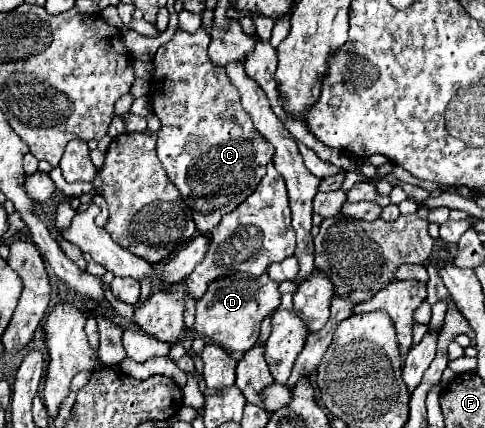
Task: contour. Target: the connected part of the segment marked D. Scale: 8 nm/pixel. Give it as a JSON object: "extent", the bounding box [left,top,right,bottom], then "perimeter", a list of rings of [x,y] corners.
{"extent":[194,274,280,352],"perimeter":[[[230,274],[210,284],[208,292],[202,296],[202,300],[196,302],[196,322],[194,330],[200,334],[206,342],[214,342],[222,346],[228,352],[250,350],[258,336],[260,336],[260,324],[262,320],[274,312],[280,306],[280,290],[274,280],[270,280],[268,274],[262,274],[258,278],[250,274]]]}

